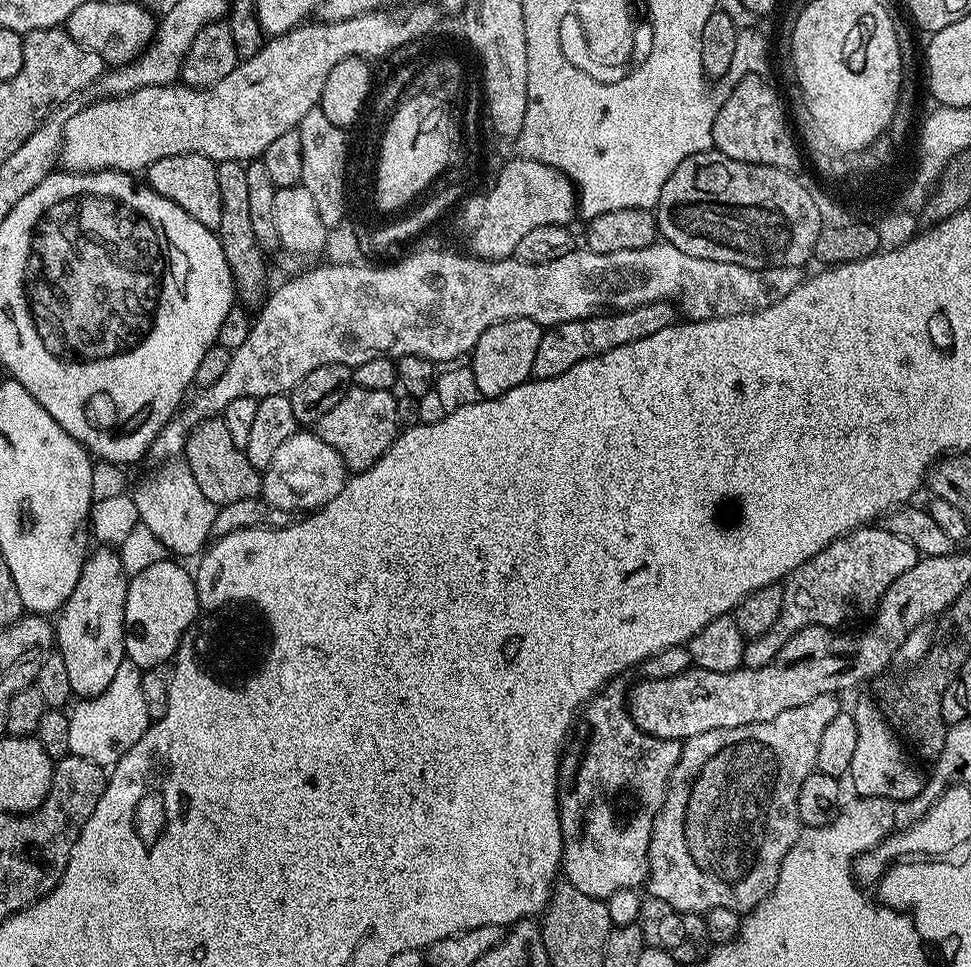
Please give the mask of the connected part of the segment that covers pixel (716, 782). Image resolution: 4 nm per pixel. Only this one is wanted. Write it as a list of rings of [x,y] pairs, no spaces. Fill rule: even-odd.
[[[835,695],[819,696],[806,706],[798,706],[794,710],[786,710],[786,714],[778,714],[778,718],[774,718],[770,722],[758,722],[750,726],[723,728],[722,730],[706,730],[706,734],[691,736],[689,740],[683,741],[682,746],[687,748],[688,752],[682,748],[680,750],[678,762],[668,779],[668,794],[672,798],[684,797],[680,800],[680,808],[676,804],[665,802],[662,810],[656,816],[648,851],[648,879],[646,881],[648,896],[662,899],[663,902],[668,902],[674,910],[680,912],[705,914],[714,910],[715,907],[725,907],[727,910],[736,911],[739,914],[747,914],[753,908],[757,908],[772,893],[772,887],[778,882],[780,868],[789,859],[788,851],[794,846],[795,840],[802,831],[798,814],[798,794],[802,790],[802,782],[806,782],[809,774],[816,771],[818,742],[822,739],[822,730],[826,730],[826,726],[830,726],[830,718],[834,718],[842,711],[841,705],[836,705],[836,700]]]

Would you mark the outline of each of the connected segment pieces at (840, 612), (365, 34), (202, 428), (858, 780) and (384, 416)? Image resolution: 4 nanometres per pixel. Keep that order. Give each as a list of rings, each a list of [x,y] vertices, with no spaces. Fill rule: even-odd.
[[[883,526],[857,528],[856,531],[838,538],[833,544],[814,554],[814,558],[795,568],[786,578],[786,585],[782,586],[782,610],[778,614],[778,619],[766,634],[745,645],[743,665],[750,669],[761,669],[773,661],[778,650],[794,634],[801,632],[803,628],[801,623],[792,624],[794,608],[800,607],[804,612],[812,612],[811,623],[815,627],[833,630],[844,626],[840,624],[846,623],[851,616],[867,617],[875,613],[886,590],[895,580],[902,578],[906,570],[914,567],[917,559],[918,553],[911,540],[902,538]],[[790,587],[798,589],[796,596],[792,597]]]
[[[416,8],[415,11],[407,12],[407,15],[400,18],[386,16],[366,16],[360,20],[351,20],[345,23],[343,20],[330,20],[327,22],[319,22],[320,24],[312,24],[313,22],[305,22],[298,28],[292,28],[289,32],[285,32],[283,36],[273,36],[258,50],[256,56],[250,56],[241,59],[234,70],[230,70],[230,74],[226,74],[226,78],[222,78],[222,82],[218,82],[213,88],[189,88],[183,83],[163,84],[162,86],[146,86],[142,90],[134,90],[125,96],[109,96],[107,98],[96,98],[85,108],[80,108],[71,117],[70,115],[64,121],[64,140],[60,144],[59,163],[63,165],[69,172],[126,172],[129,174],[143,173],[154,162],[158,162],[162,158],[170,158],[171,156],[181,156],[187,152],[194,154],[202,154],[209,156],[214,161],[221,160],[238,160],[241,162],[251,162],[257,158],[263,157],[266,146],[270,146],[270,142],[274,142],[281,134],[299,129],[302,118],[306,116],[308,111],[317,107],[320,103],[320,95],[322,94],[322,86],[326,86],[326,74],[330,74],[333,64],[345,57],[345,53],[364,52],[377,53],[384,52],[385,48],[390,48],[393,44],[399,44],[402,40],[413,36],[413,33],[422,32],[432,24],[431,8]]]
[[[215,416],[201,421],[191,429],[187,446],[183,451],[184,464],[194,476],[205,498],[215,506],[228,505],[242,498],[257,497],[263,480],[259,469],[246,458],[243,449],[234,445],[221,417]]]
[[[872,698],[860,700],[856,705],[851,705],[850,711],[854,718],[854,727],[858,729],[854,742],[854,758],[850,758],[847,770],[847,775],[852,776],[852,784],[856,787],[855,795],[860,798],[882,796],[892,800],[911,800],[918,795],[924,788],[925,773],[920,773],[921,765],[913,759],[896,729],[888,723],[884,713],[880,711],[879,703]]]
[[[349,387],[348,392],[334,406],[334,410],[322,414],[322,418],[314,426],[315,431],[342,458],[349,473],[364,472],[395,442],[398,435],[396,428],[396,400],[393,393],[386,389],[368,390],[359,387]]]

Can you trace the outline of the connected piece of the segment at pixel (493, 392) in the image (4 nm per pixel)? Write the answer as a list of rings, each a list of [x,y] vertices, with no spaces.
[[[526,318],[503,320],[485,330],[470,356],[470,367],[476,378],[481,397],[492,399],[514,390],[532,376],[534,354],[538,354],[538,342],[542,335],[541,325]]]

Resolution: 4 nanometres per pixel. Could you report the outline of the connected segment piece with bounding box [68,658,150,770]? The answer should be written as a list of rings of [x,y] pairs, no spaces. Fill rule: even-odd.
[[[126,658],[122,666],[118,666],[118,674],[114,674],[110,686],[102,690],[100,696],[84,698],[79,701],[76,709],[71,709],[68,721],[70,722],[69,753],[81,756],[90,762],[108,770],[116,765],[146,734],[150,723],[146,714],[146,702],[142,699],[142,669],[132,664]]]

